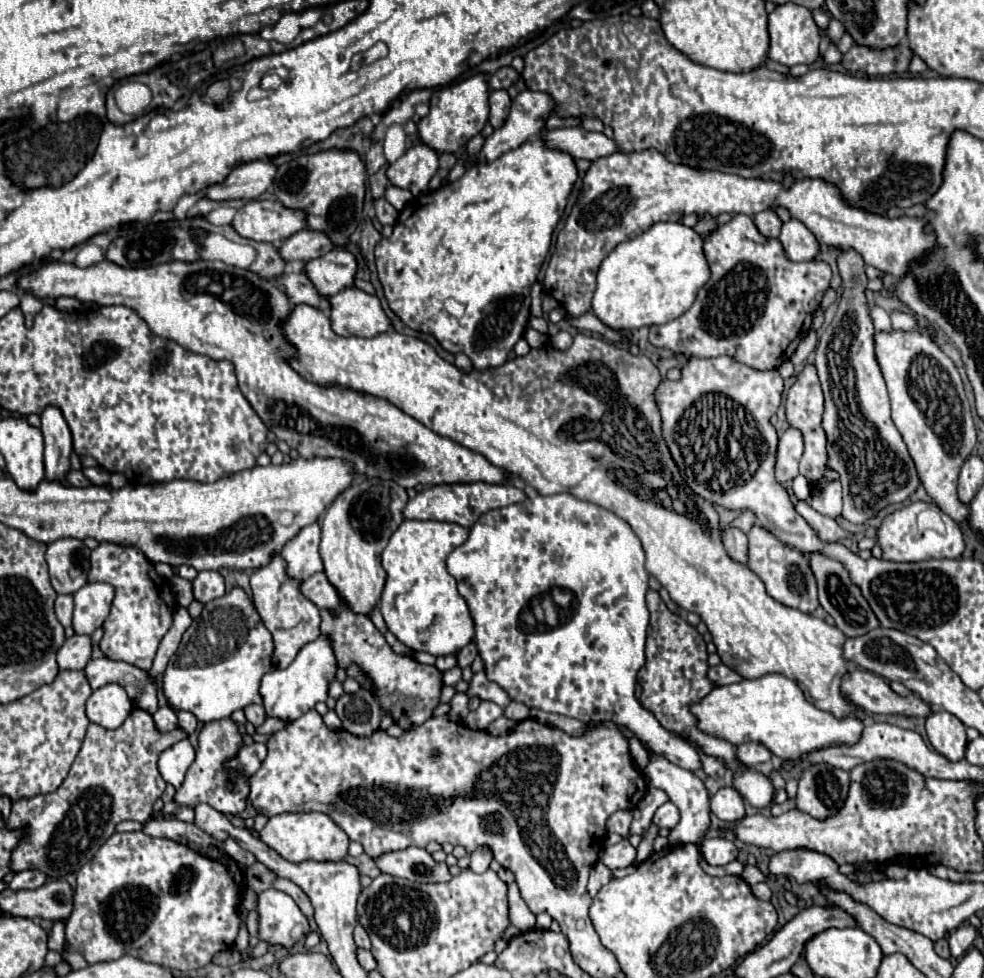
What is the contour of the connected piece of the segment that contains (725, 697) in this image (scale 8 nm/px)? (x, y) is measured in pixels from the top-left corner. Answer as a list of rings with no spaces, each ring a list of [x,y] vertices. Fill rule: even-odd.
[[[767,674],[757,680],[743,680],[729,686],[719,686],[707,694],[691,712],[699,720],[699,728],[717,738],[739,746],[743,742],[765,744],[783,760],[799,760],[813,750],[823,750],[839,744],[857,744],[863,732],[863,720],[855,716],[835,718],[831,712],[815,708],[805,700],[801,688],[779,674]]]

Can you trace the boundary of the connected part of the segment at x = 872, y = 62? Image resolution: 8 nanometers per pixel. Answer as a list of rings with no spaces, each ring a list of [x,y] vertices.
[[[853,44],[849,52],[843,54],[841,64],[847,72],[859,72],[875,78],[907,72],[911,58],[913,52],[909,44],[897,44],[891,48],[867,48]]]

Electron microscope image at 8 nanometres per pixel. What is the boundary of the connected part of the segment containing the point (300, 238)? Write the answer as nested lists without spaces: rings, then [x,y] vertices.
[[[303,228],[297,234],[293,234],[291,238],[287,238],[285,244],[279,248],[279,252],[287,262],[293,262],[293,260],[309,262],[313,258],[327,254],[333,248],[335,248],[335,244],[331,244],[331,240],[327,240],[325,232],[315,232],[315,230]]]

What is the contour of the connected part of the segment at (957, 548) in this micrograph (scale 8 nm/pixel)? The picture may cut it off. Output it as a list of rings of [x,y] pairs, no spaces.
[[[911,502],[909,506],[903,506],[899,510],[895,510],[893,514],[889,514],[879,530],[877,530],[877,544],[883,550],[883,560],[893,560],[893,562],[921,562],[921,560],[929,560],[929,558],[959,558],[965,550],[965,542],[963,542],[963,534],[959,530],[959,526],[949,518],[949,516],[941,516],[943,520],[943,528],[941,530],[921,530],[917,524],[917,516],[921,510],[927,510],[929,504],[927,502]]]

